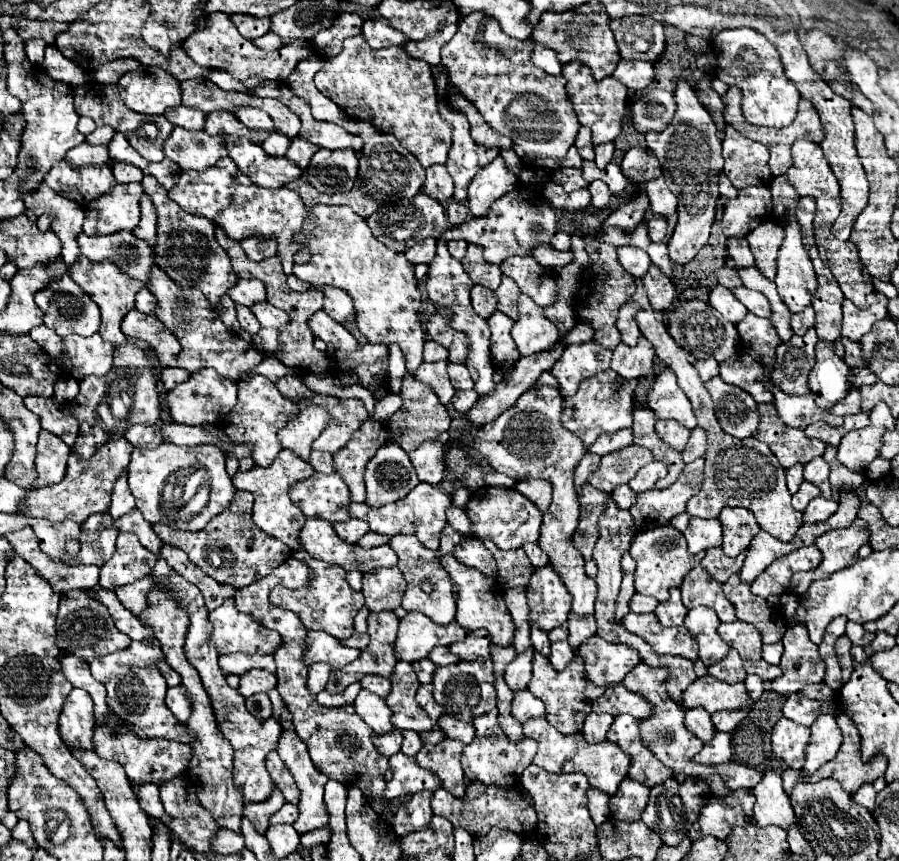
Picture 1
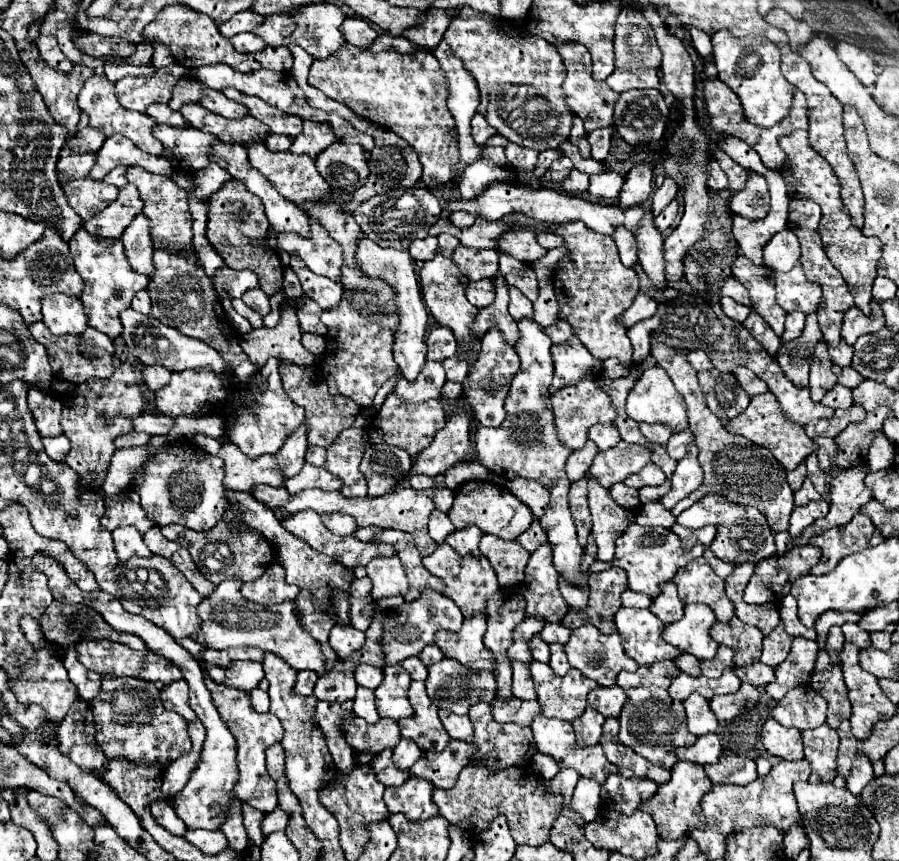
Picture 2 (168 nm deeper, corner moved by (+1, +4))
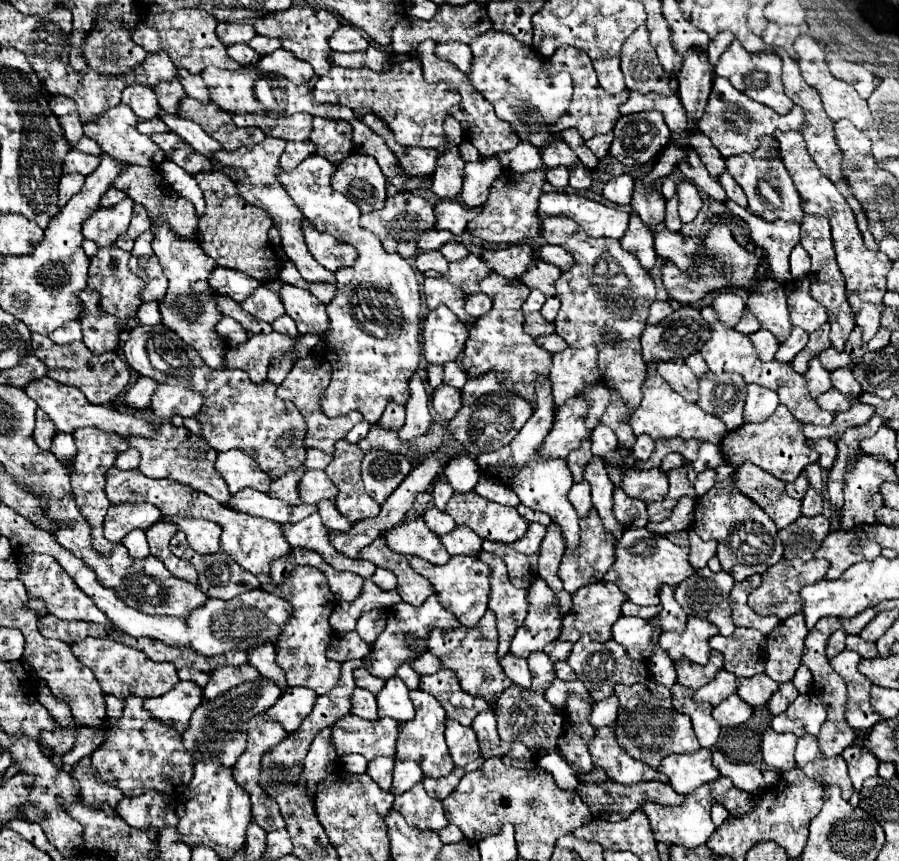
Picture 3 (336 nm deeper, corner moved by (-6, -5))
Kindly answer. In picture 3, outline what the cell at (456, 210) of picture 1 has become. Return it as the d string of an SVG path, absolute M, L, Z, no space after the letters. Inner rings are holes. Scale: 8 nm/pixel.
M532 170L526 174L516 172L504 172L496 184L490 188L488 202L484 204L482 212L476 216L476 220L468 222L466 230L484 242L504 242L504 244L518 244L524 242L540 232L540 222L536 220L536 200L542 192L542 186L546 182L546 170Z

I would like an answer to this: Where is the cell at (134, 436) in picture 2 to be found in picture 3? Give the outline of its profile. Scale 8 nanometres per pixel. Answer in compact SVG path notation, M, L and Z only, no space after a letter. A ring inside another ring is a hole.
M128 448L116 458L114 466L120 470L130 470L130 468L138 468L138 464L140 464L140 452L136 448Z

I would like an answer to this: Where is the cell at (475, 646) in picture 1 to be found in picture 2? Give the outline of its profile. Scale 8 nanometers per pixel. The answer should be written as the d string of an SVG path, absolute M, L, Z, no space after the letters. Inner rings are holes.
M473 615L463 621L461 631L437 631L435 645L443 651L445 657L459 661L461 665L469 667L471 671L493 671L495 661L483 659L483 635L487 631L485 615Z

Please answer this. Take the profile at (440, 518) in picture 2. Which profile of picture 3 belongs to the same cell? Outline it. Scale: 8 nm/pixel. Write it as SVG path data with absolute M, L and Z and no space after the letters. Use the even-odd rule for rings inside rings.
M428 508L424 512L424 520L430 526L430 530L436 532L438 536L444 536L456 528L456 522L446 512L440 512L438 508Z

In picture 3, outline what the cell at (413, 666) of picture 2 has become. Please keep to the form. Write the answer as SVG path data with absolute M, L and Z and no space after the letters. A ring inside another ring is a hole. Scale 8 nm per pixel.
M408 662L402 664L402 666L398 668L396 676L398 676L400 680L404 680L404 684L406 684L410 690L414 690L414 688L420 686L420 674L418 674L418 672L408 664Z

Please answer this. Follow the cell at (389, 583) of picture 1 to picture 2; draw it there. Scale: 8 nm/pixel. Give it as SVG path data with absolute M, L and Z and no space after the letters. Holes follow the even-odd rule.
M377 557L367 565L367 577L373 581L373 599L379 601L389 595L405 595L409 583L401 561L393 557Z

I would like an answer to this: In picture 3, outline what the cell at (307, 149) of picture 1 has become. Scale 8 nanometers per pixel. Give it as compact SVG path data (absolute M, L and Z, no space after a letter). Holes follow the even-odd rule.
M314 118L310 142L316 146L314 154L326 158L330 164L338 164L344 156L352 152L350 124Z

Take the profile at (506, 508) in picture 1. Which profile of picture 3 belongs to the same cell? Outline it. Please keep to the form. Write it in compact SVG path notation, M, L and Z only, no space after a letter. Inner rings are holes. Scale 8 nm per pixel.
M476 492L454 494L452 500L448 502L448 512L446 514L450 514L458 526L472 528L480 538L502 542L502 544L512 544L512 542L520 540L528 532L528 522L516 512L516 508L502 506L498 502L486 500L486 498L478 496Z

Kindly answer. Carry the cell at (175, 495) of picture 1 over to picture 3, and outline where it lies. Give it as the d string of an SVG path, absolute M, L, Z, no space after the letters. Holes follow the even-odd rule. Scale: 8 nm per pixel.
M170 516L170 520L178 526L180 532L186 534L188 544L200 554L212 554L220 550L220 532L222 528L214 522L202 518L182 518Z

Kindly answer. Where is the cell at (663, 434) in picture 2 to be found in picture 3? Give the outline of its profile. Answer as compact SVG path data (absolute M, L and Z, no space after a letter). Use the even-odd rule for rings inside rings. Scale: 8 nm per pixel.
M642 434L636 438L632 454L636 454L640 460L648 460L648 456L654 452L654 446L656 446L656 442L648 434Z

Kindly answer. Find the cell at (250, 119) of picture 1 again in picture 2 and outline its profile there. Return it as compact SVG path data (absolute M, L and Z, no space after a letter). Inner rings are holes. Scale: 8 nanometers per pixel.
M205 87L205 95L201 95L201 105L205 105L209 111L223 115L227 119L243 119L247 115L247 111L245 111L247 107L227 99L221 91L215 91L209 87Z

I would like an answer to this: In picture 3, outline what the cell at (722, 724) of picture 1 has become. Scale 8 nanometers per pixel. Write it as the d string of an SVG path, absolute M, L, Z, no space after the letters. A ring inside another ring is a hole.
M732 694L714 708L712 716L720 726L738 726L744 724L752 716L752 712L754 710L750 704L746 704L738 694Z

